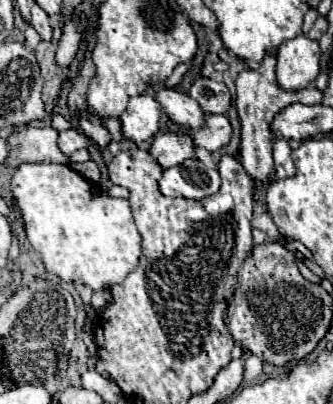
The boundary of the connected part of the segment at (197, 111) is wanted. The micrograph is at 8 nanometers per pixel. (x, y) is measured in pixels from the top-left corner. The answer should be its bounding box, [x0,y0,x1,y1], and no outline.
[155,89,205,129]

